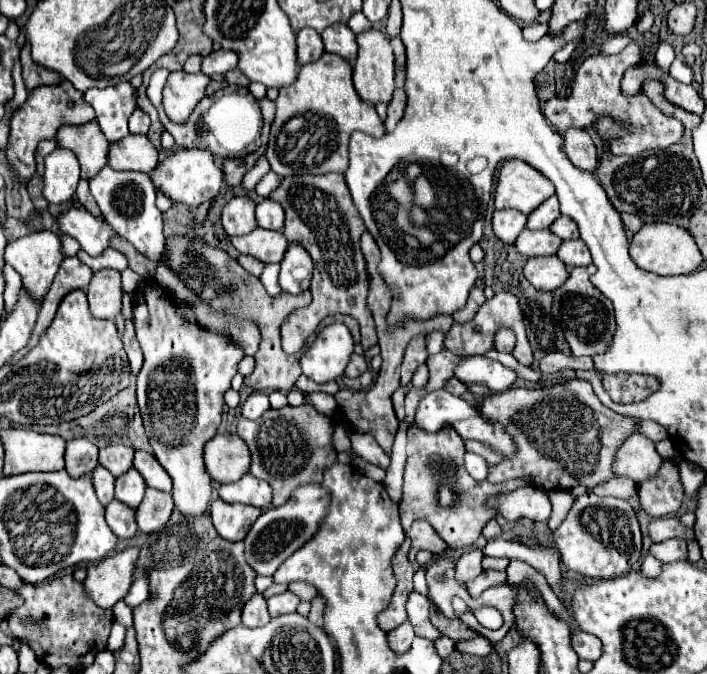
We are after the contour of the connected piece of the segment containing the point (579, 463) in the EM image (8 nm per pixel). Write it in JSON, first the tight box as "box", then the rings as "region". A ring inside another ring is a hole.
{"box":[479,380,637,490],"region":[[[569,380],[565,384],[557,384],[551,388],[537,388],[537,390],[509,388],[501,394],[491,394],[489,398],[485,398],[479,410],[483,416],[495,418],[497,422],[501,422],[519,446],[519,452],[511,460],[489,466],[487,482],[495,484],[511,480],[511,478],[533,478],[535,484],[543,486],[545,490],[571,490],[575,486],[595,488],[597,484],[613,478],[613,472],[611,472],[613,456],[617,448],[621,446],[621,442],[637,430],[635,418],[611,412],[595,396],[591,384],[585,380]]]}

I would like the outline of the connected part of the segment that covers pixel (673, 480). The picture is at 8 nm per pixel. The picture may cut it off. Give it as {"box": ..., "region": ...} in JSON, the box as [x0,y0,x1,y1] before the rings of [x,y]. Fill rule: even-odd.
{"box":[637,460,683,518],"region":[[[663,460],[659,468],[659,476],[651,476],[651,480],[637,484],[637,496],[641,508],[649,516],[659,518],[679,510],[683,491],[678,484],[679,477],[679,468],[671,460]],[[675,487],[677,487],[676,492]]]}

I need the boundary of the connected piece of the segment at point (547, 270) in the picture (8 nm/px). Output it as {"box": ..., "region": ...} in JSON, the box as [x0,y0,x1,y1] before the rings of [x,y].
{"box":[523,256,569,292],"region":[[[557,256],[529,258],[527,264],[523,266],[523,274],[537,290],[547,290],[547,292],[559,288],[569,276],[567,266]]]}

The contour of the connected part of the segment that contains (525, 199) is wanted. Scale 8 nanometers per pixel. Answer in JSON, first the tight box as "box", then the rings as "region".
{"box":[495,160,553,214],"region":[[[523,160],[503,162],[495,188],[495,208],[515,208],[531,214],[543,200],[553,196],[553,184]]]}

